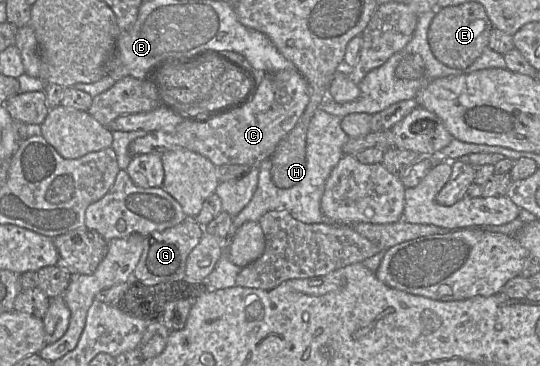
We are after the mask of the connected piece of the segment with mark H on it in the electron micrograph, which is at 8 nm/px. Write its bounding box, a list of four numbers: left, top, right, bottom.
[206,91,350,290]

